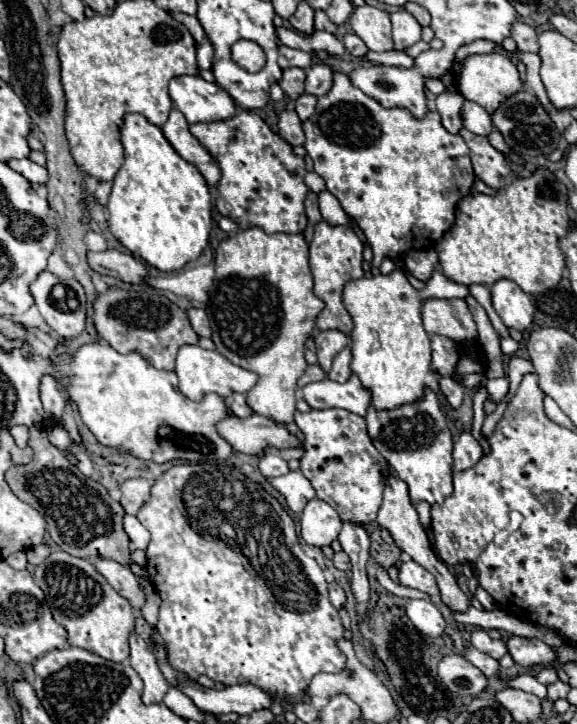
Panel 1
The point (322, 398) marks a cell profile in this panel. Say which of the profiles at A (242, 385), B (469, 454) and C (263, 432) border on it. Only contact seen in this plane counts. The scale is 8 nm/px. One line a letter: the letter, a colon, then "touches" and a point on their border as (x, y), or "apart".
A: apart
B: apart
C: apart

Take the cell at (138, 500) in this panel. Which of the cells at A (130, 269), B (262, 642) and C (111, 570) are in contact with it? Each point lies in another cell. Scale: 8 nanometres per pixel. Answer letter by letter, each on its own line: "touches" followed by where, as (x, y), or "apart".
A: apart
B: touches (146, 500)
C: apart

